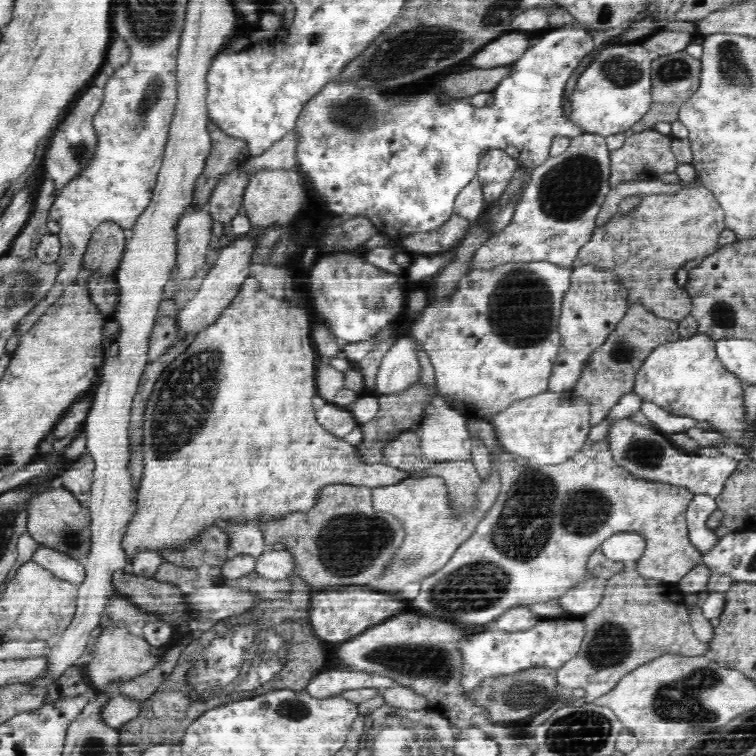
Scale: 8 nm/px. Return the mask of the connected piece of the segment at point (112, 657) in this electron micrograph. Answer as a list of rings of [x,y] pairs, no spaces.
[[[107,611],[102,612],[102,615],[104,615],[104,618],[102,618],[104,632],[93,646],[96,660],[92,660],[88,664],[88,678],[92,682],[91,686],[94,692],[104,689],[114,680],[119,681],[120,685],[128,682],[128,680],[134,680],[134,678],[150,672],[160,662],[160,656],[154,657],[154,655],[151,655],[150,648],[152,646],[144,637],[134,636],[128,632],[127,628],[116,626],[113,622],[110,622],[110,617],[106,618],[106,614],[108,614]]]

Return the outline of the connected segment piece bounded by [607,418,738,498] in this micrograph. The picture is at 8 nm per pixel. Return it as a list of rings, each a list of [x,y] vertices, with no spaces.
[[[631,419],[616,420],[609,436],[610,451],[618,466],[641,479],[676,484],[690,489],[691,493],[707,494],[712,498],[720,496],[726,481],[736,470],[738,461],[723,454],[700,455],[680,450],[667,440],[667,436],[656,428],[640,426]]]

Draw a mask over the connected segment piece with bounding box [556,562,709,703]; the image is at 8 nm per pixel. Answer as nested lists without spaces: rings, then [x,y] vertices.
[[[636,563],[626,564],[622,572],[606,580],[605,591],[598,606],[584,615],[586,632],[579,651],[572,660],[557,669],[558,687],[561,690],[584,688],[585,702],[594,703],[596,698],[610,692],[625,674],[643,664],[648,664],[648,661],[662,654],[674,653],[689,657],[708,655],[708,643],[702,643],[694,635],[684,592],[676,583],[661,583],[658,580],[643,578],[637,570]]]

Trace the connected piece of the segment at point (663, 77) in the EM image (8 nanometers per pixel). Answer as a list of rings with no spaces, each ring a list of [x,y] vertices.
[[[678,50],[676,54],[657,56],[652,61],[650,72],[652,81],[650,111],[629,128],[630,132],[639,133],[652,129],[658,122],[672,123],[679,120],[681,107],[698,90],[701,77],[701,59],[686,54],[685,50]]]

